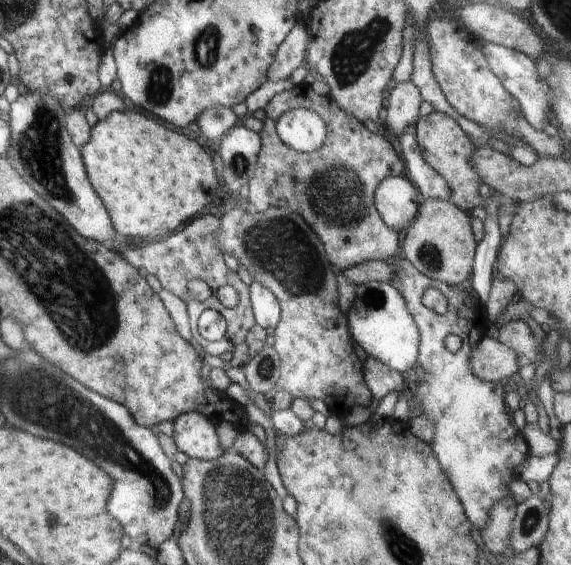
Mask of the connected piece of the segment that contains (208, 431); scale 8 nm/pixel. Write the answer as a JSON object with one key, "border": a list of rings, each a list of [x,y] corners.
{"border":[[[200,412],[179,415],[174,422],[173,440],[179,451],[187,456],[204,460],[217,460],[224,453],[218,439],[217,427]]]}

